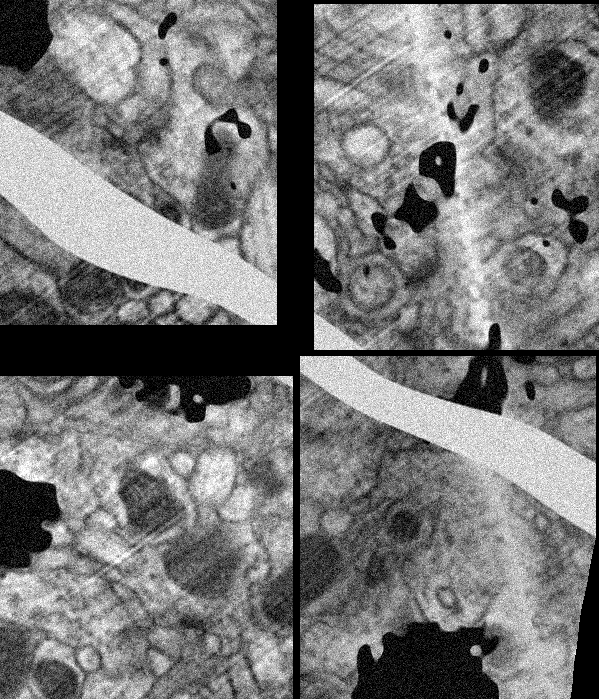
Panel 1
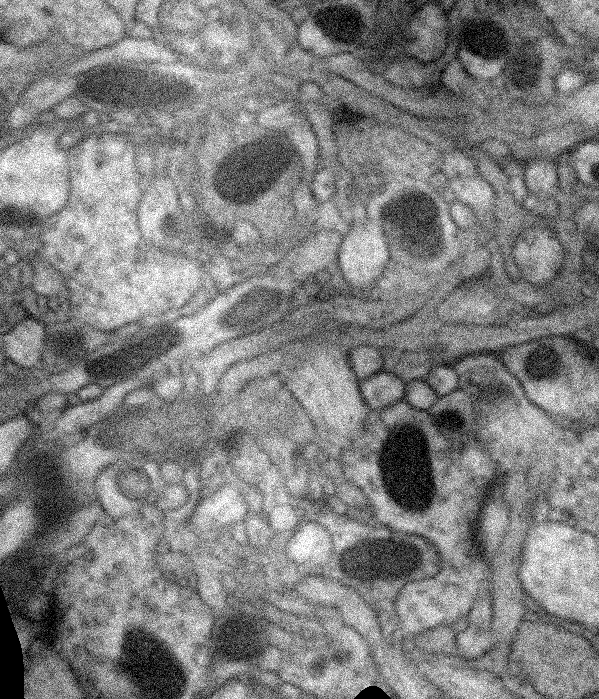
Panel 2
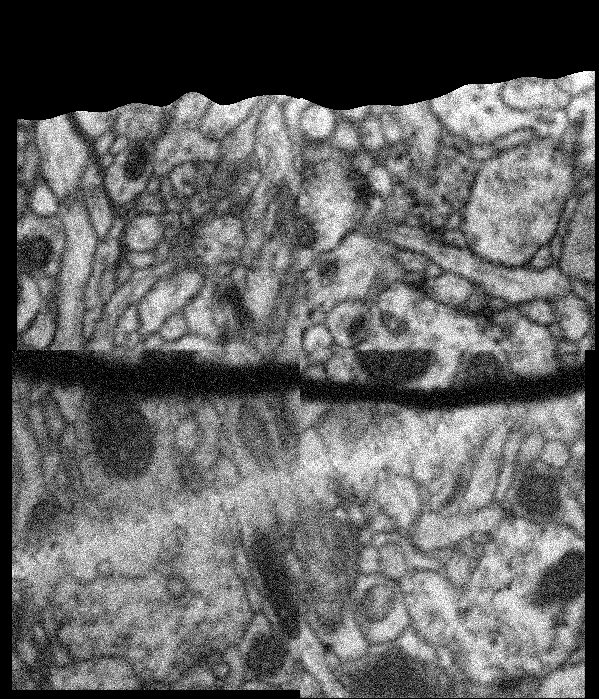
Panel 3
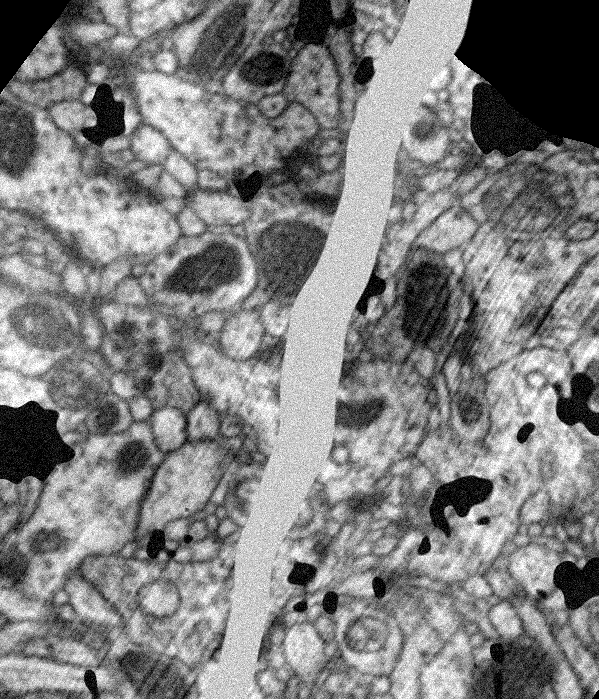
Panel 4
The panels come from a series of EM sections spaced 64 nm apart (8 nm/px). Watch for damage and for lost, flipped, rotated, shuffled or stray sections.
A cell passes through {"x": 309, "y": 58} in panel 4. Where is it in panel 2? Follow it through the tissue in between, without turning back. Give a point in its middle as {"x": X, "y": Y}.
{"x": 426, "y": 38}

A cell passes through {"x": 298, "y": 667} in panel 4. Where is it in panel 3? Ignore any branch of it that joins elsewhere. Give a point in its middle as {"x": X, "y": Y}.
{"x": 400, "y": 499}

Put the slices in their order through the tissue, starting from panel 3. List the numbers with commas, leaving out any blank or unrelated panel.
3, 2, 1, 4

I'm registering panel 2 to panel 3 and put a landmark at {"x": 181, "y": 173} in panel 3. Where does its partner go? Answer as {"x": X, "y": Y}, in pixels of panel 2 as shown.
{"x": 597, "y": 220}

